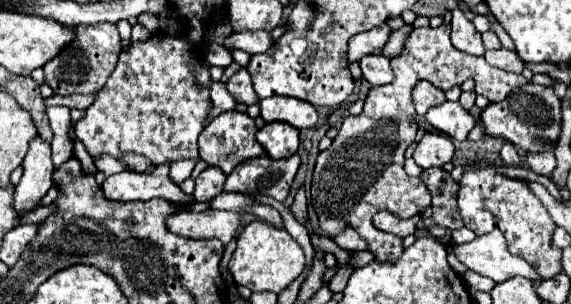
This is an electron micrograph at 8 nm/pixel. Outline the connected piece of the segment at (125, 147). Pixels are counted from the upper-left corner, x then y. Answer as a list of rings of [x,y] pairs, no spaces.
[[[155,33],[153,39],[145,43],[131,43],[129,51],[119,55],[117,67],[111,73],[105,87],[95,93],[97,101],[85,111],[87,115],[75,123],[75,135],[83,141],[91,155],[109,153],[121,157],[123,153],[145,155],[153,165],[179,159],[197,159],[197,137],[203,131],[203,121],[209,111],[209,65],[203,59],[203,49],[191,43],[187,35],[171,37],[165,33]]]

